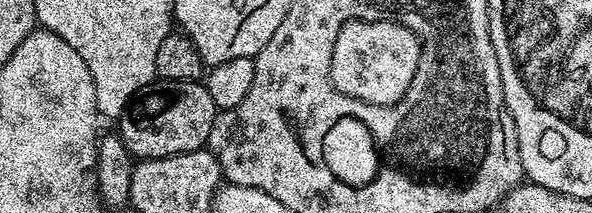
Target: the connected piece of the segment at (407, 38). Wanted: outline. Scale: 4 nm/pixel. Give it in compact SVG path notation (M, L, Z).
M349 21L340 29L333 48L330 81L342 94L372 102L374 106L392 106L402 101L419 67L421 41L414 30L404 27L397 21Z

